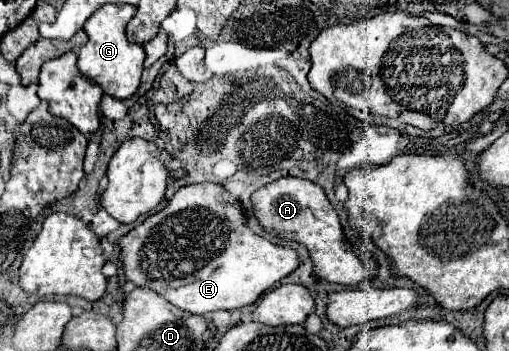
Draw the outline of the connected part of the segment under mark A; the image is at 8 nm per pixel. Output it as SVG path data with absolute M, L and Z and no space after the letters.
M280 178L252 194L254 214L266 232L278 234L286 240L296 240L310 250L316 274L334 284L358 286L366 278L372 279L377 274L378 264L371 262L365 266L358 252L354 252L344 236L338 212L326 198L324 190L304 178Z

